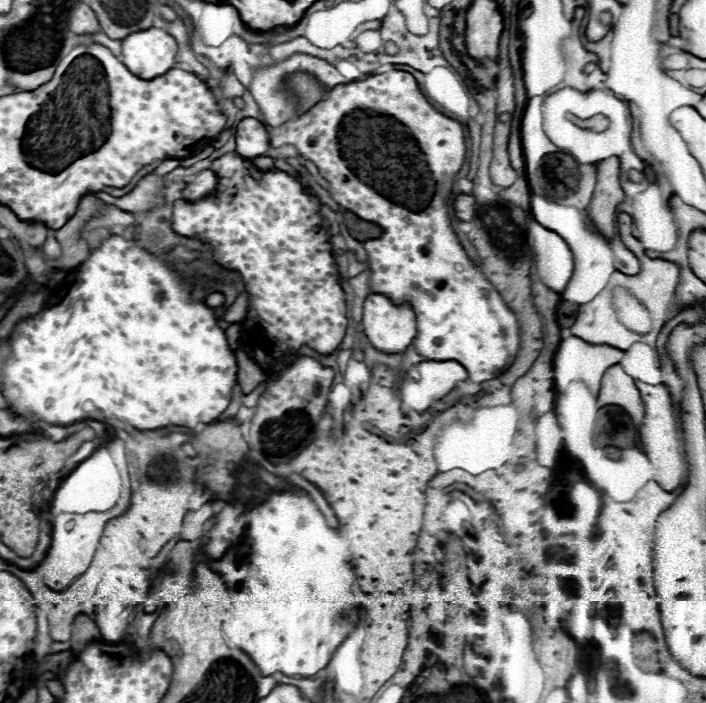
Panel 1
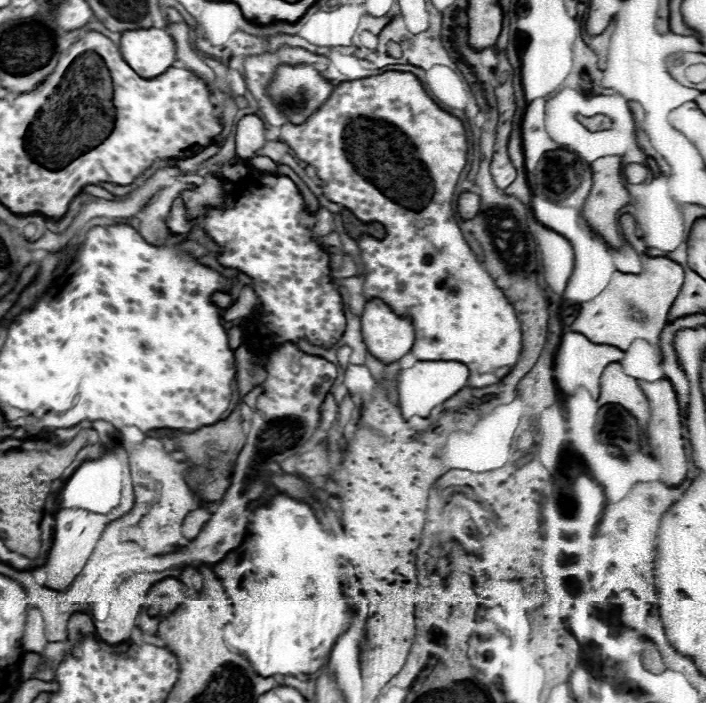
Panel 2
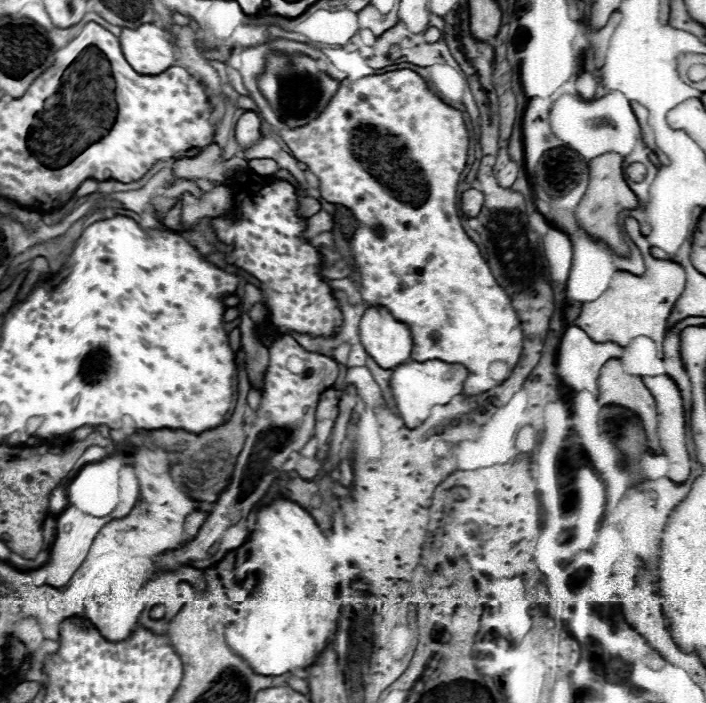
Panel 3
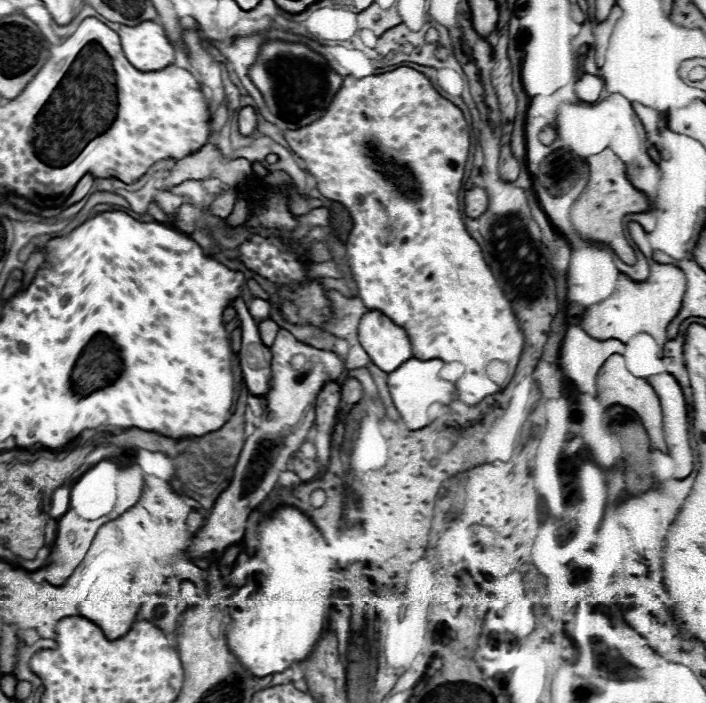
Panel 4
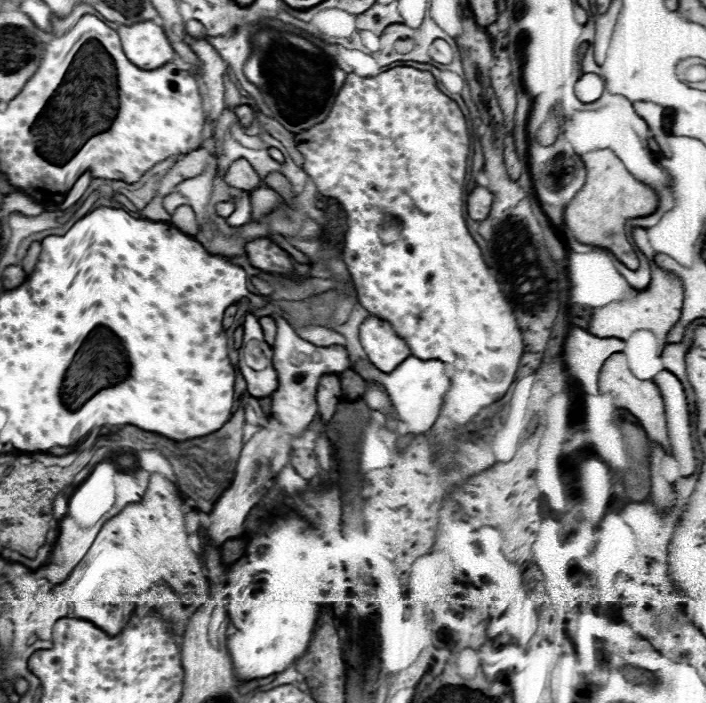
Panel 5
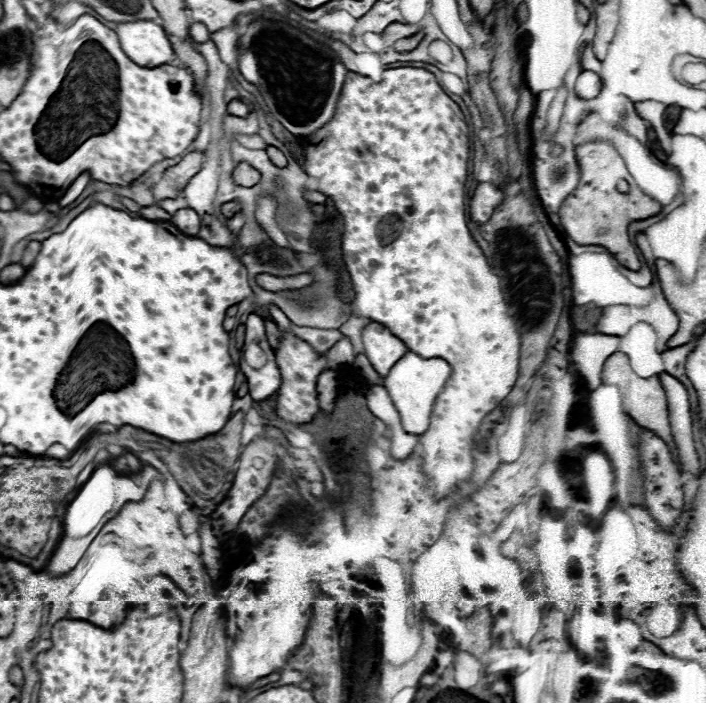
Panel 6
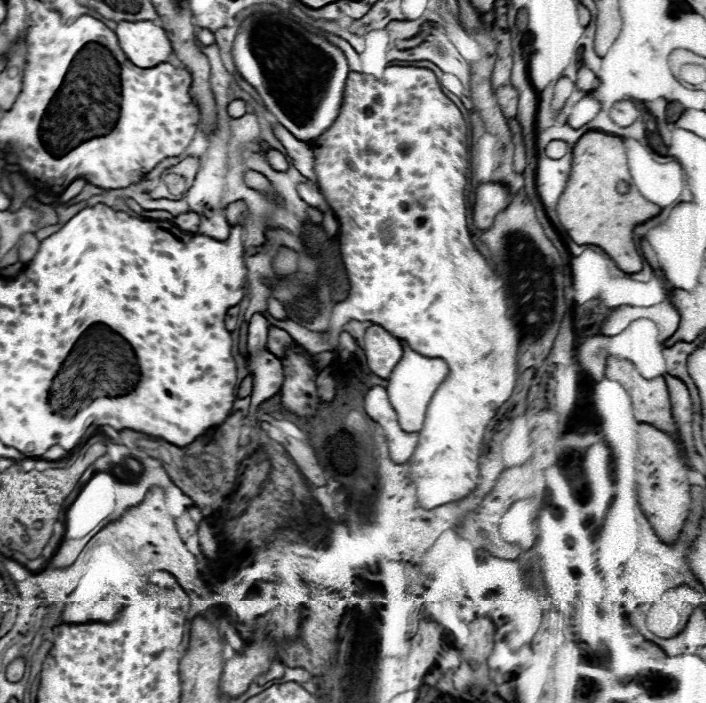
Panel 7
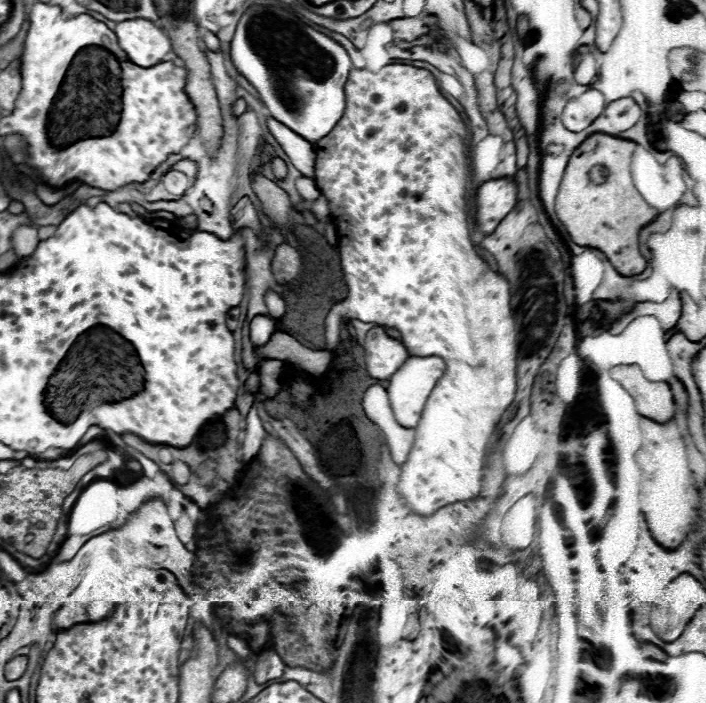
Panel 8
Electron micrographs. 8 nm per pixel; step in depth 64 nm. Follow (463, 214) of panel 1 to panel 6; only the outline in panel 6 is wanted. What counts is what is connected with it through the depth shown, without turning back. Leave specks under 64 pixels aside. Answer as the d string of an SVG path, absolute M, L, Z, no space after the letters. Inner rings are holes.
M478 184L470 202L470 218L474 222L488 222L494 208L502 202L502 192L492 184Z

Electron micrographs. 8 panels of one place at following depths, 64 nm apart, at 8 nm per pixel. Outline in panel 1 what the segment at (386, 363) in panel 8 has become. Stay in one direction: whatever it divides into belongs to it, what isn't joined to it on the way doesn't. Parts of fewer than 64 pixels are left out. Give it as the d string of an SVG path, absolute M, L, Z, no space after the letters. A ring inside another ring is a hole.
M370 294L366 298L362 324L368 342L390 354L404 352L416 336L416 314L412 306L396 306L384 294Z

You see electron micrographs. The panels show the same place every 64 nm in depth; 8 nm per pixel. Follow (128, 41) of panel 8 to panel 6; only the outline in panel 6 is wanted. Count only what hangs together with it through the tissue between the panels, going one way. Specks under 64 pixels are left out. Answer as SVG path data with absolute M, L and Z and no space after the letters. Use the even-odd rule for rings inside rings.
M152 20L118 24L116 34L126 56L142 68L156 68L174 60L174 52L164 28Z

